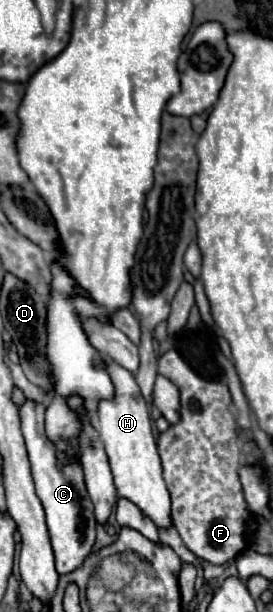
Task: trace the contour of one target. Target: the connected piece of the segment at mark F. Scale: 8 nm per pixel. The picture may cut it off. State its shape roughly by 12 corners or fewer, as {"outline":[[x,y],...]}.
{"outline":[[175,350],[157,372],[181,418],[157,450],[173,526],[197,558],[247,548],[229,388]]}

